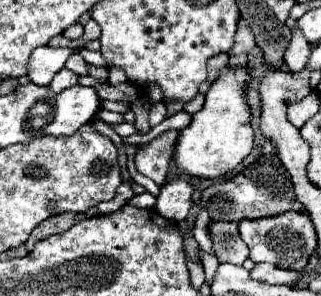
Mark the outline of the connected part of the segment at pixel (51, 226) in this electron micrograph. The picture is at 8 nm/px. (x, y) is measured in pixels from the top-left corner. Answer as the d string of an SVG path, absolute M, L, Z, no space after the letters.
M73 212L55 214L55 216L51 216L51 218L47 218L45 222L41 222L41 224L31 232L29 240L25 242L25 244L27 244L27 250L31 252L33 246L35 246L39 240L43 240L45 236L51 236L51 234L59 234L59 232L69 230L69 228L75 224L75 218L77 218L77 214L73 214Z

